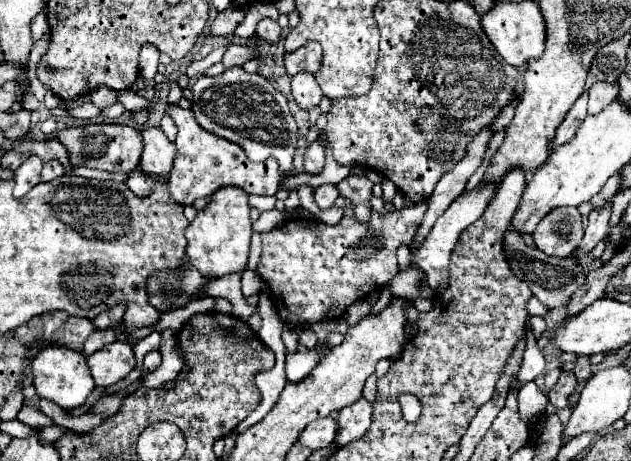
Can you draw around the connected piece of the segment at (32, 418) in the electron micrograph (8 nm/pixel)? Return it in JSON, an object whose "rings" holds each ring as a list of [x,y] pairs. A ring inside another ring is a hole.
{"rings":[[[28,404],[22,406],[22,410],[18,412],[16,418],[18,418],[22,424],[34,426],[34,428],[44,428],[44,426],[48,426],[48,422],[50,422],[50,418],[48,418],[46,414],[42,414],[38,408],[28,406]]]}

